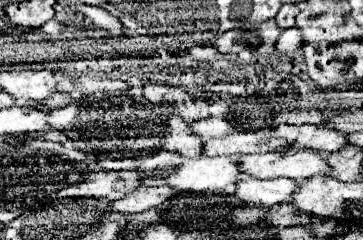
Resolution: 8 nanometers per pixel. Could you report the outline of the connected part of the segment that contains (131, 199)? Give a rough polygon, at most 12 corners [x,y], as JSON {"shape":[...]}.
{"shape":[[142,186],[110,204],[122,214],[162,206],[174,188]]}

